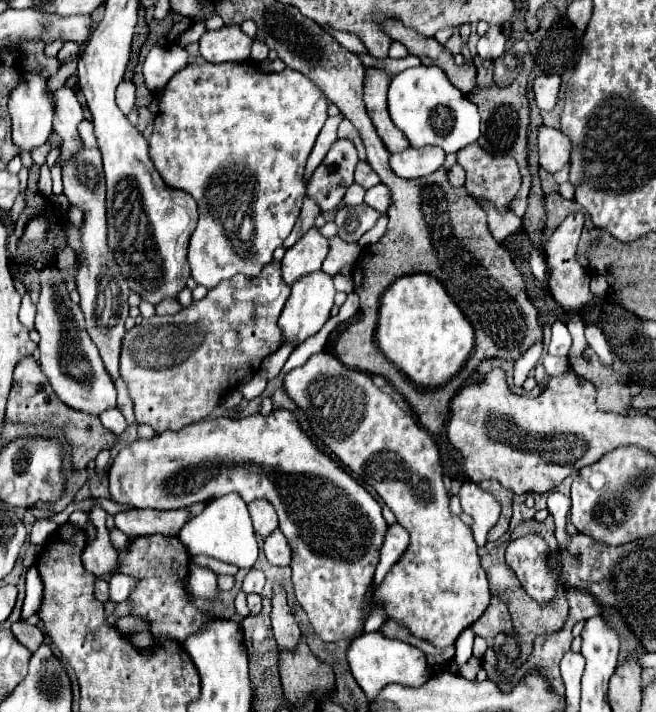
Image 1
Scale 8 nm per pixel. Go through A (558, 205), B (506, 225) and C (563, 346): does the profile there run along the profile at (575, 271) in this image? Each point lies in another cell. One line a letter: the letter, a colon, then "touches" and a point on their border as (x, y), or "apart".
A: touches (554, 230)
B: apart
C: touches (570, 338)

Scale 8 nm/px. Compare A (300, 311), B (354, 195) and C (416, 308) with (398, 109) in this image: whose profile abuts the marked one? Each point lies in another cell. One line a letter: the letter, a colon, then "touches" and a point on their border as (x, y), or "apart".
A: apart
B: apart
C: apart

